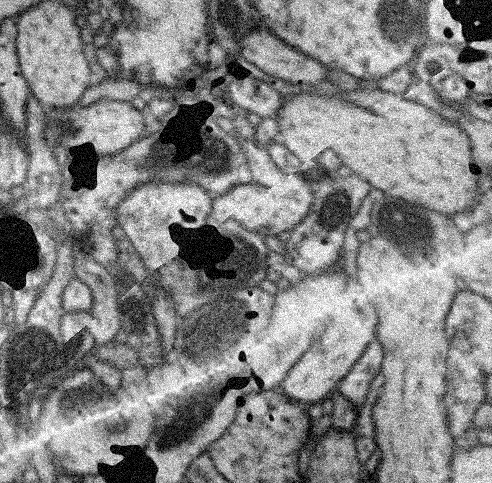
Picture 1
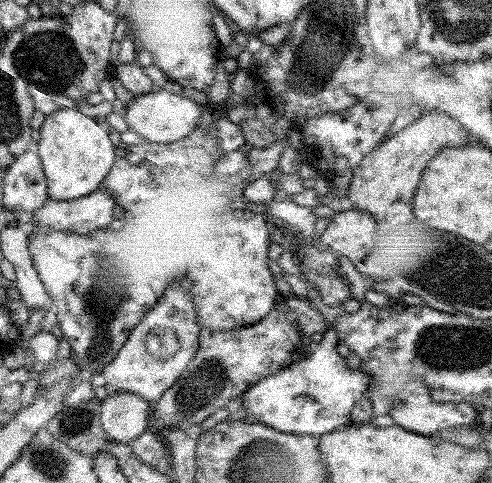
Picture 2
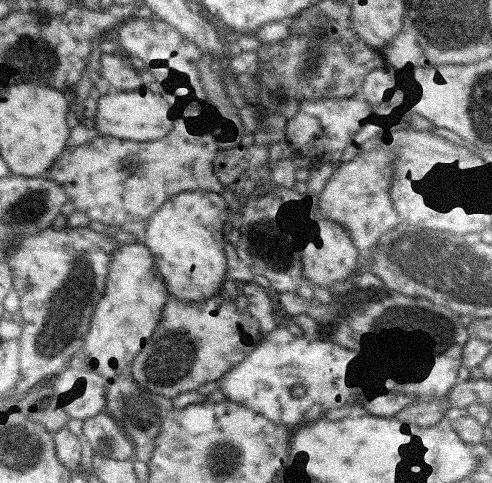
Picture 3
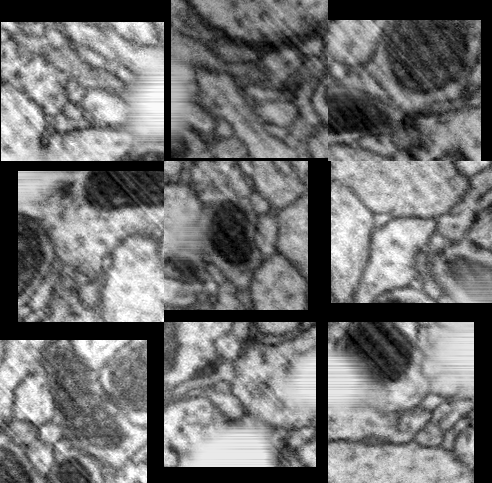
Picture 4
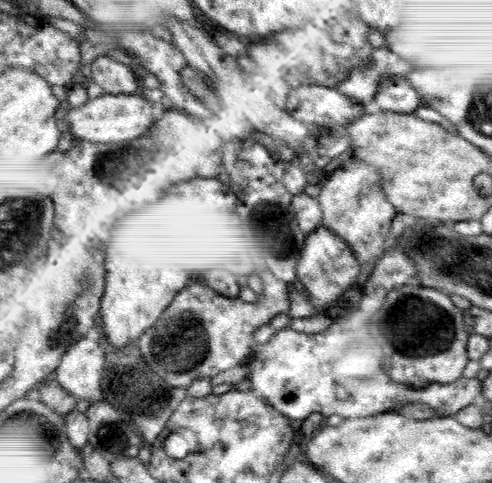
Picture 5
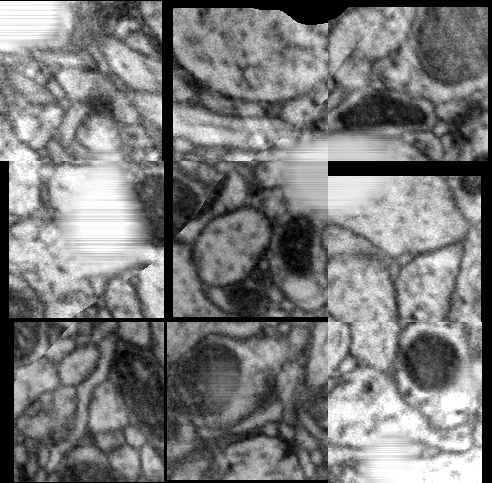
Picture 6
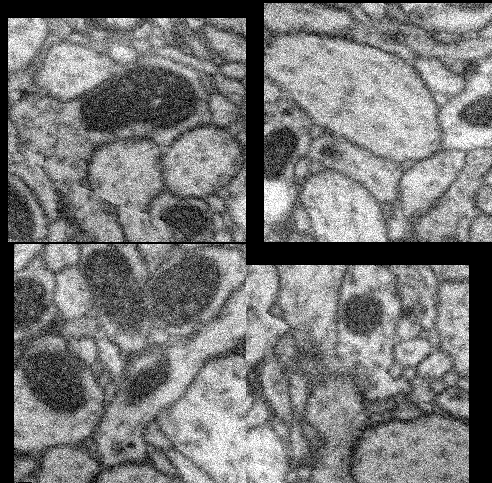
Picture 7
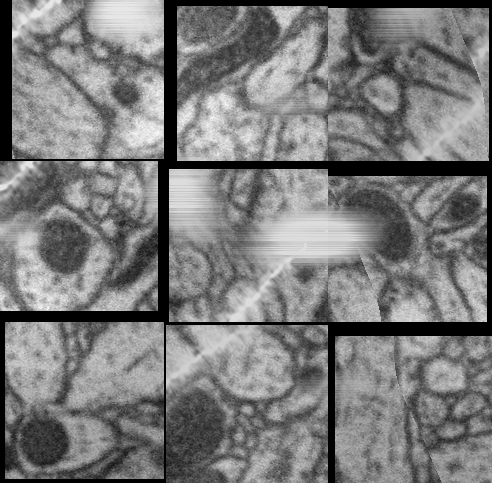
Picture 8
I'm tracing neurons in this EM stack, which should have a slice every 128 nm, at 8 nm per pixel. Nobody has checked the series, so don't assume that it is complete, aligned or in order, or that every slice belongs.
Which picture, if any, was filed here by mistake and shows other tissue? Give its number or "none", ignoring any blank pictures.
none

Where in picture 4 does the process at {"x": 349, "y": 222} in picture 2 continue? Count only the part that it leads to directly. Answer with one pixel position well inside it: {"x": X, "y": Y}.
{"x": 280, "y": 296}

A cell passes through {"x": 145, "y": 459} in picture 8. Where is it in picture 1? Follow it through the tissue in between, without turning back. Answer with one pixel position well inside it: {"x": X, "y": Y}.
{"x": 161, "y": 220}

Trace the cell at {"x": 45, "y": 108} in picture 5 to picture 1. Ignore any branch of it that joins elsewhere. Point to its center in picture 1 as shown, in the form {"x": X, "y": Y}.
{"x": 51, "y": 54}

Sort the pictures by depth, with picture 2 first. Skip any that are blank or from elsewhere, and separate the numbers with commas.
2, 3, 5, 4, 6, 7, 1, 8

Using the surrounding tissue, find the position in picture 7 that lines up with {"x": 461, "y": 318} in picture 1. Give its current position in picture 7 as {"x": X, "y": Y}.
{"x": 353, "y": 284}

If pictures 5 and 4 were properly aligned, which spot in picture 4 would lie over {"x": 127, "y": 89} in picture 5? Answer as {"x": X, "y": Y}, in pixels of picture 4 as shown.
{"x": 118, "y": 122}

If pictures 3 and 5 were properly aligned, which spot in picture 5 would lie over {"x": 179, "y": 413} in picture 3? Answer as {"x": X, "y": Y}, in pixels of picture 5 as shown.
{"x": 184, "y": 407}

